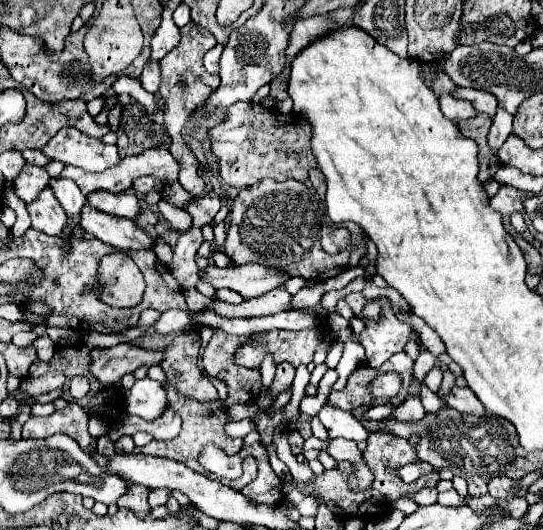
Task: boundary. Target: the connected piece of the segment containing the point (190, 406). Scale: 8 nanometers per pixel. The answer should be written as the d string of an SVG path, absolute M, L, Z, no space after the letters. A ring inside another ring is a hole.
M215 378L211 379L213 385L218 390L219 399L215 402L199 402L196 399L188 399L184 395L178 395L174 391L174 387L166 385L166 391L168 391L168 399L170 399L170 407L176 411L182 418L182 431L176 439L172 441L150 441L148 445L144 447L136 447L134 453L146 453L146 455L158 455L158 457L168 457L168 459L176 459L180 463L184 463L186 467L190 469L196 469L202 473L198 461L196 461L196 455L200 455L200 449L206 445L206 443L214 443L214 445L220 445L220 449L224 449L224 453L238 453L242 449L242 439L230 439L222 433L222 425L228 421L226 419L226 413L224 409L226 406L222 405L222 402L227 398L227 387L222 381ZM198 408L208 408L198 411Z

